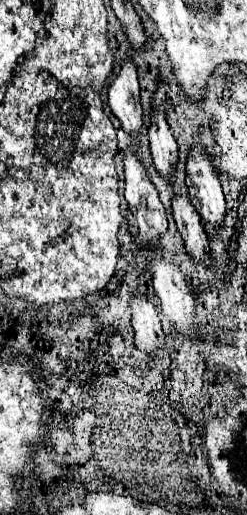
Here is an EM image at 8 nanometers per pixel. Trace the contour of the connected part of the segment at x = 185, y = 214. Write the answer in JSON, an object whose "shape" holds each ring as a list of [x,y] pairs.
{"shape":[[[173,195],[171,207],[173,207],[173,219],[177,223],[177,229],[185,241],[185,247],[191,253],[191,257],[201,259],[203,263],[209,263],[209,259],[207,259],[209,239],[205,235],[201,215],[197,213],[195,205],[191,203],[191,197],[189,195]]]}

